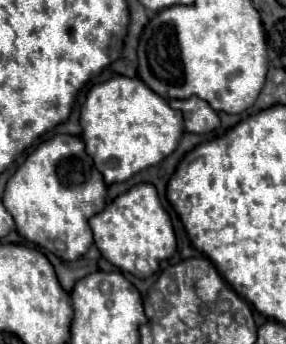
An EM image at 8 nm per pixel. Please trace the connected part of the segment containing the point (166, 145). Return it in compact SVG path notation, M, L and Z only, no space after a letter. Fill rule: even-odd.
M115 76L89 90L81 108L81 128L89 156L97 162L105 184L113 184L167 158L183 134L183 116L139 78Z

